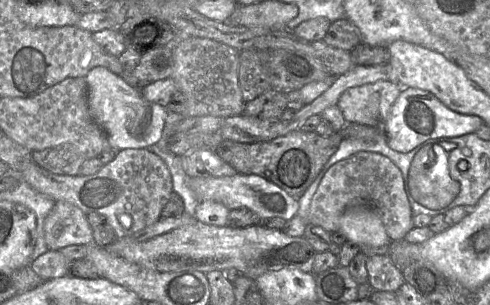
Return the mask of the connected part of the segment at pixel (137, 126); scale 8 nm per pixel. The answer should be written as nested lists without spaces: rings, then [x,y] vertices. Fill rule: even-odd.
[[[96,66],[85,77],[90,114],[106,133],[112,148],[115,150],[148,148],[159,141],[167,117],[164,106],[145,100],[140,91],[106,67]]]

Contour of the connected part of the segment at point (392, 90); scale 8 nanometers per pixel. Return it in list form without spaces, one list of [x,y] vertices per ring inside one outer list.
[[[380,80],[374,83],[367,83],[361,86],[355,86],[347,89],[339,98],[337,106],[343,113],[347,123],[357,123],[371,127],[382,127],[384,131],[384,124],[388,119],[390,110],[401,94],[402,87],[395,82]]]

